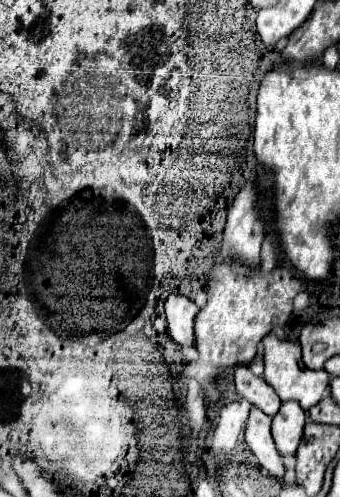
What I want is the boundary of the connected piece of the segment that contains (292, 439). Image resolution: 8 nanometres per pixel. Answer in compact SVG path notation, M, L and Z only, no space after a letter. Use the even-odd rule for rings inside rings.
M284 401L272 419L272 439L280 455L294 455L304 433L304 411L296 401Z

